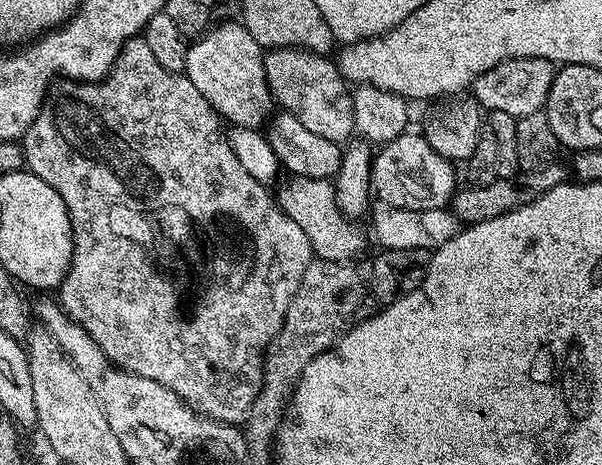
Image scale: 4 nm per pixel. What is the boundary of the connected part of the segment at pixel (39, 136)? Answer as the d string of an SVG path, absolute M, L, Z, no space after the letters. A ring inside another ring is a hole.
M137 36L125 44L118 56L118 60L113 64L112 70L102 81L57 81L51 87L48 97L44 99L44 103L40 105L40 114L30 124L27 132L24 133L22 145L27 169L31 173L37 174L42 180L46 180L46 184L50 184L50 188L54 188L58 192L58 196L62 196L62 200L66 204L66 212L70 216L70 224L72 225L72 263L62 280L62 284L58 287L58 301L64 307L65 312L78 322L82 328L86 328L86 332L94 340L94 344L98 344L98 348L102 348L102 352L106 352L106 356L111 360L113 366L122 370L129 370L138 376L146 376L146 380L158 380L158 384L170 388L170 392L178 395L191 410L197 410L200 414L207 414L215 422L229 422L232 426L240 426L247 422L250 408L260 391L260 385L264 379L264 355L268 347L271 346L272 341L280 335L284 317L294 300L294 292L298 292L298 284L302 284L302 272L306 272L306 268L312 263L314 255L310 240L306 240L306 232L302 232L302 228L298 228L298 224L294 224L294 220L290 220L290 216L286 216L286 212L280 210L276 204L275 197L270 193L269 187L265 183L254 180L254 176L250 176L250 172L246 172L246 168L242 168L241 161L238 160L238 156L234 156L234 152L230 148L227 133L223 129L220 131L220 126L222 127L220 115L206 100L206 96L202 96L202 92L198 92L198 88L194 88L194 84L190 84L187 74L162 68L162 64L158 64L158 59L155 58L154 52L150 52L150 44L146 44L143 36Z

